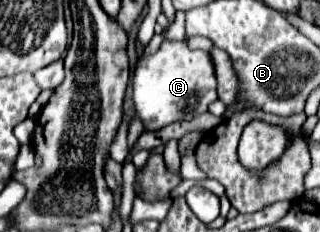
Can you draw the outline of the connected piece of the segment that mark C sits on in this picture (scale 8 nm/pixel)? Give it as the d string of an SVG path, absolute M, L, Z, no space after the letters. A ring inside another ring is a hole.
M183 40L183 42L163 42L157 54L139 58L135 74L133 74L133 102L147 130L159 130L179 120L191 120L207 112L207 106L215 100L217 100L217 80L215 80L215 70L211 68L209 52L189 50Z

